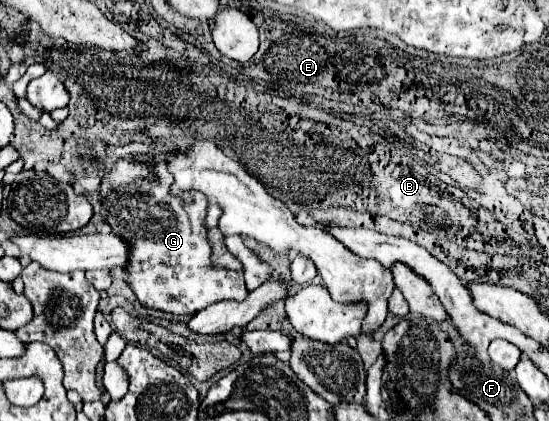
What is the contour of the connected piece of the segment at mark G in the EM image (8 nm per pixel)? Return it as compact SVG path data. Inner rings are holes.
M121 158L113 162L111 168L105 168L101 176L105 220L113 234L129 244L127 282L139 304L173 316L187 316L221 300L245 300L249 292L243 272L211 264L211 246L205 226L207 198L203 196L201 202L199 196L193 196L193 202L185 204L179 196L171 194L171 184L173 174L167 170L165 160L137 162ZM151 174L155 174L155 182L149 180Z

